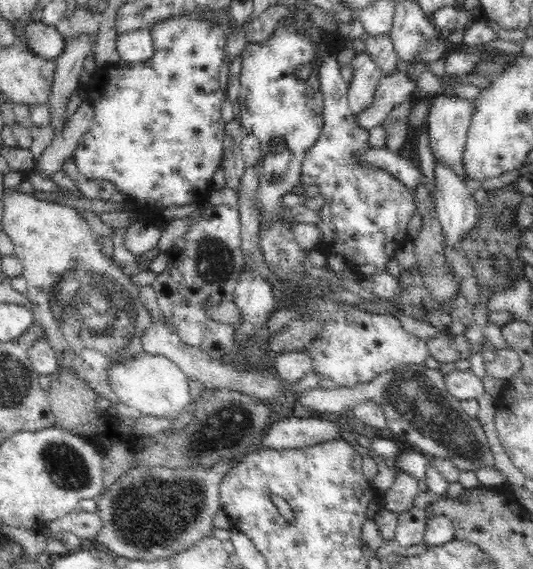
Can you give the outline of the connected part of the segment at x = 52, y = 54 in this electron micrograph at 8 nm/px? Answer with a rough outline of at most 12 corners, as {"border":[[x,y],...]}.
{"border":[[42,21],[27,24],[23,37],[45,59],[63,52],[64,37]]}

